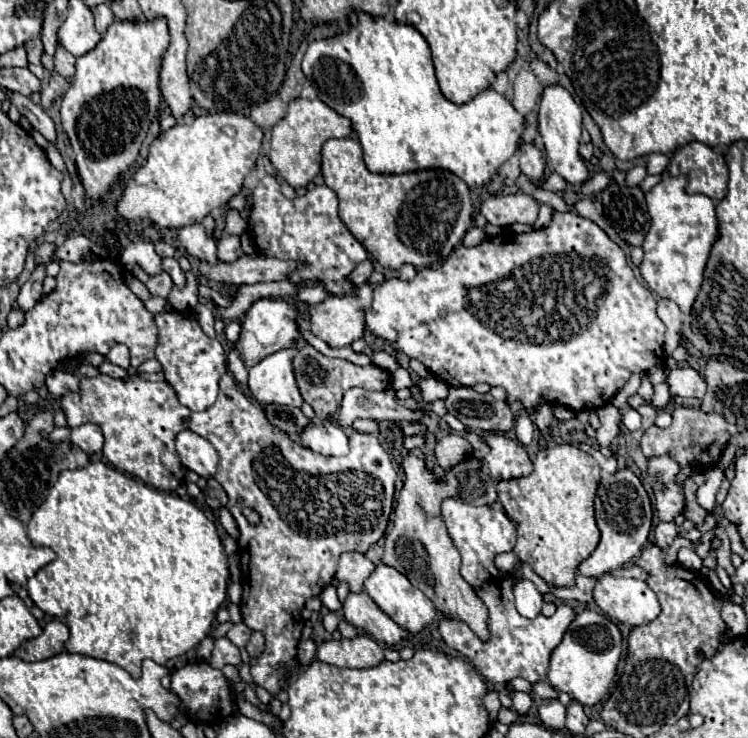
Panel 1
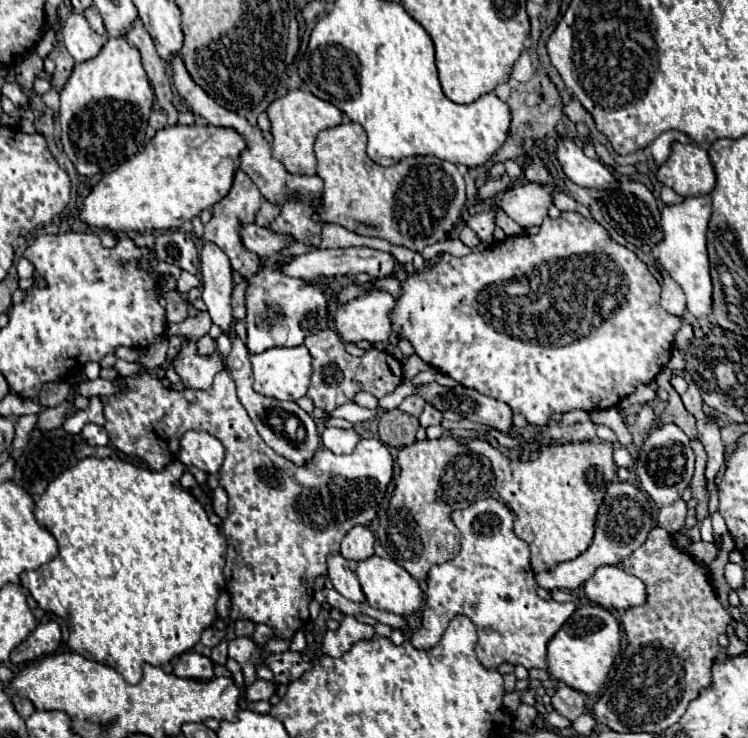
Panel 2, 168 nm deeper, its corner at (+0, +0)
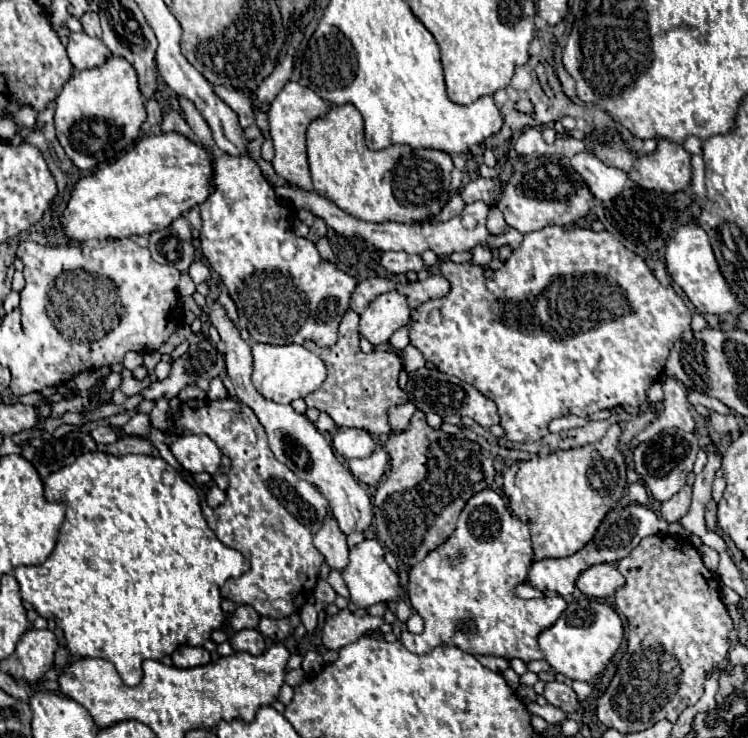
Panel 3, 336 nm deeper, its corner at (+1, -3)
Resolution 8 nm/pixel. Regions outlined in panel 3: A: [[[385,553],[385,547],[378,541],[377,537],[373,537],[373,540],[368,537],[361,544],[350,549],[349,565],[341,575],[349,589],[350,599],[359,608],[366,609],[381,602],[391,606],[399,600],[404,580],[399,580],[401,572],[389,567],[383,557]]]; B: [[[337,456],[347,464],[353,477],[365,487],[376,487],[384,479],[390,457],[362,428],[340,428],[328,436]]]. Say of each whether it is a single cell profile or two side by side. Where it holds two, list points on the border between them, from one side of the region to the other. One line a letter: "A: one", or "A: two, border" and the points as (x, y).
A: one
B: two, border (378, 445), (366, 457), (352, 458), (346, 463)

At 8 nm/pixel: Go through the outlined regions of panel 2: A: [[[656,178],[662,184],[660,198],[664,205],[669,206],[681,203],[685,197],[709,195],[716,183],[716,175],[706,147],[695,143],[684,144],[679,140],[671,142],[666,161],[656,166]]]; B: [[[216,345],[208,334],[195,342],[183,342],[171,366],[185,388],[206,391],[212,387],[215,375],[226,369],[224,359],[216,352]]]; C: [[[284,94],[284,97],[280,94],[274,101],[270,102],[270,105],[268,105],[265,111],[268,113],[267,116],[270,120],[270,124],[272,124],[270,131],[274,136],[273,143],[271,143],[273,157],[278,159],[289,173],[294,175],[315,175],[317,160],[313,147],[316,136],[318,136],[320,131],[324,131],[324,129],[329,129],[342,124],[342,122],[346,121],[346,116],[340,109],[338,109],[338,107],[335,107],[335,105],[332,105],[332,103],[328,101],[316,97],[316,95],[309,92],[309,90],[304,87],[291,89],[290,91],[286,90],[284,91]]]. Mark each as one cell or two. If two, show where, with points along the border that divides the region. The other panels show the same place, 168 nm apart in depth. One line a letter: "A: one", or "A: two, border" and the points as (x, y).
A: two, border (662, 185), (669, 186), (684, 198)
B: two, border (195, 342), (195, 351), (199, 355), (208, 356), (215, 352)
C: one

